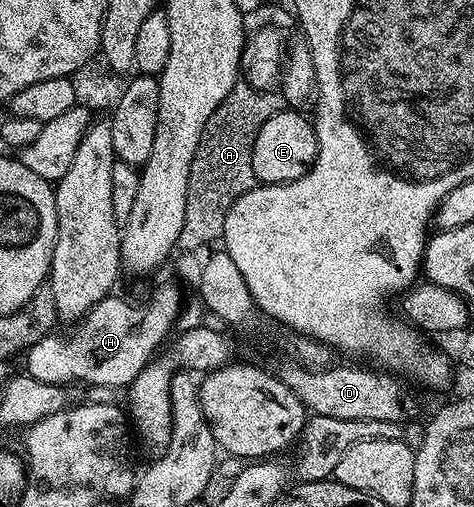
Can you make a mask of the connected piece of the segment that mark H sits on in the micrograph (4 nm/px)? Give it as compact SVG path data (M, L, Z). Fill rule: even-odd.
M177 282L174 283L160 284L151 293L150 300L140 304L139 307L133 307L128 300L121 299L118 293L111 293L105 299L101 299L87 315L77 320L71 326L74 328L67 335L43 334L41 341L33 343L24 352L25 374L35 378L36 381L46 383L63 385L82 383L82 385L112 385L123 389L128 388L137 374L150 363L154 356L158 355L160 348L171 338L172 332L175 330L178 315L183 309L184 296L182 297L181 291L183 288Z

